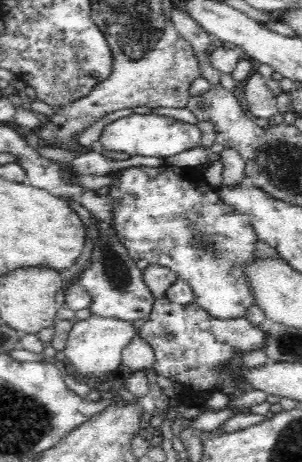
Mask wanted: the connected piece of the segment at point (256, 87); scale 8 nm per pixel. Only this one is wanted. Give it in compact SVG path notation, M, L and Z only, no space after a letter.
M257 71L248 78L244 95L255 118L262 117L268 120L277 112L277 97L266 85L266 78Z

